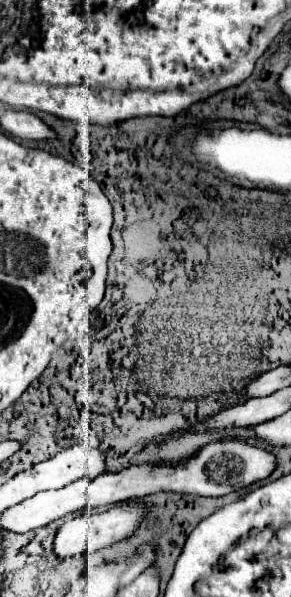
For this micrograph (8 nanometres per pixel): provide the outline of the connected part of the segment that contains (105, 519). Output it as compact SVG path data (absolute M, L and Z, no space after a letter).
M138 502L116 504L114 508L110 508L104 514L98 514L98 516L86 516L86 512L84 512L76 518L66 520L60 526L60 530L56 534L56 540L54 540L54 550L60 558L66 558L66 556L86 554L88 550L100 550L104 546L112 546L114 542L130 536L136 530L136 526L142 518L144 518L144 506L140 506Z

